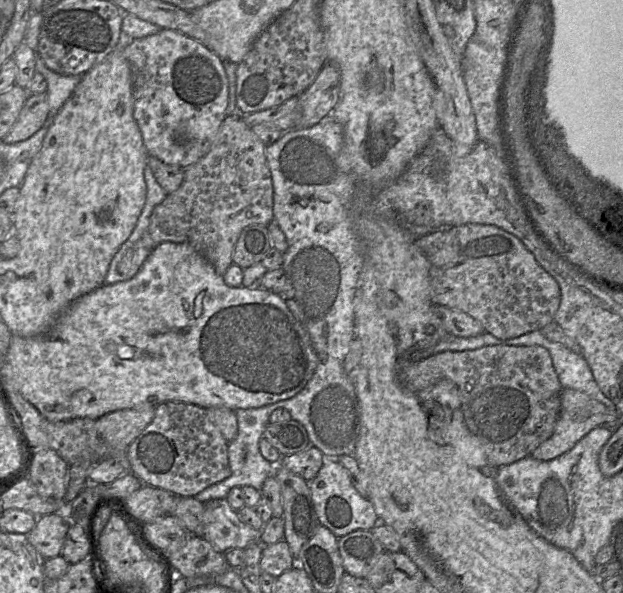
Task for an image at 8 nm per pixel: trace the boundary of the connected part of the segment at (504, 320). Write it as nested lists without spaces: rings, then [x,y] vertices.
[[[465,224],[417,236],[416,244],[430,262],[432,301],[469,314],[493,336],[516,338],[540,331],[554,320],[561,300],[559,284],[538,264],[525,245],[509,232],[494,225]]]

